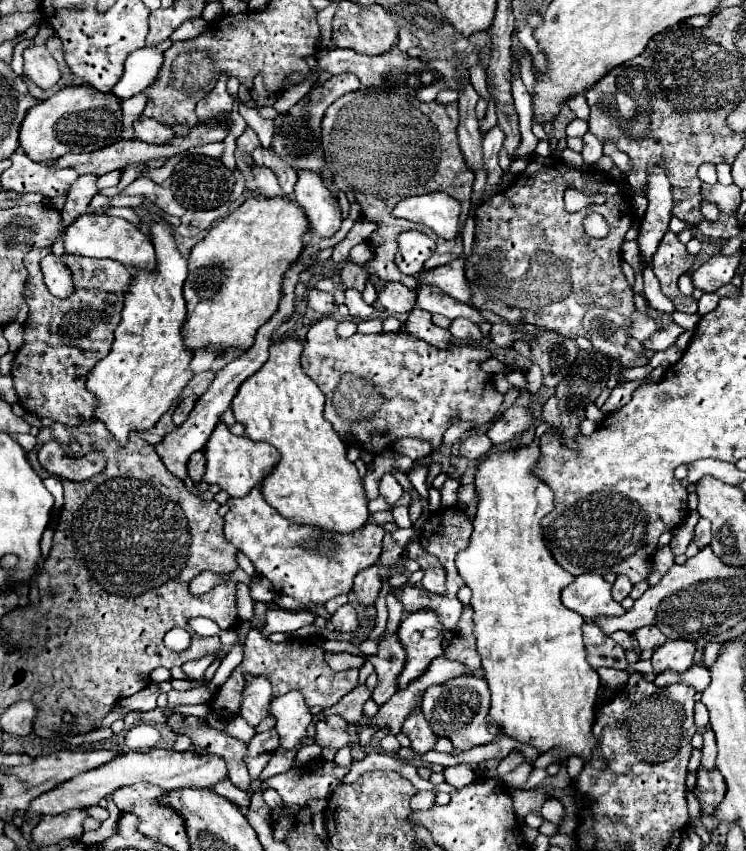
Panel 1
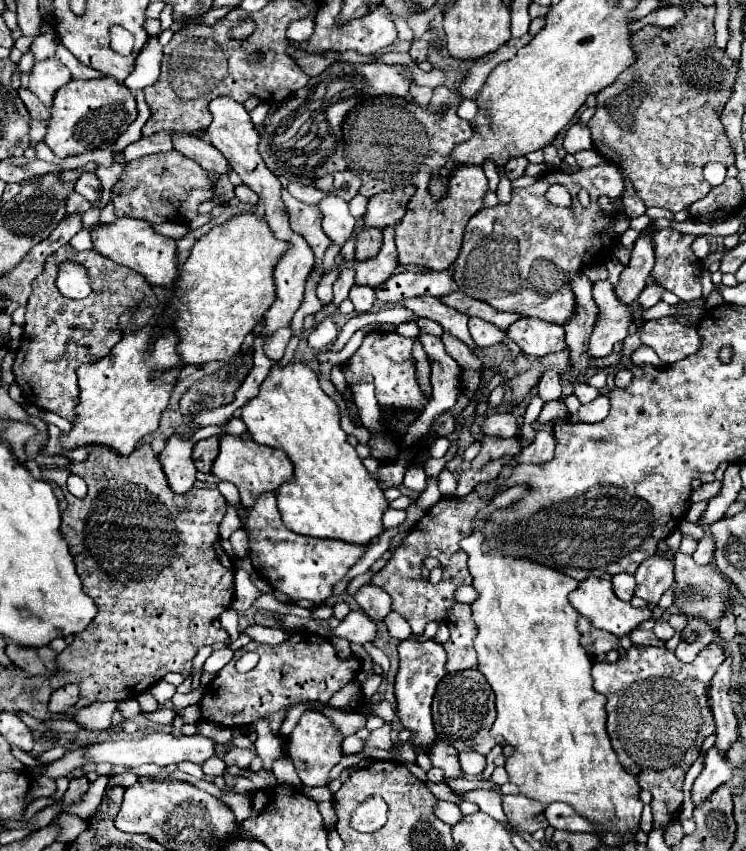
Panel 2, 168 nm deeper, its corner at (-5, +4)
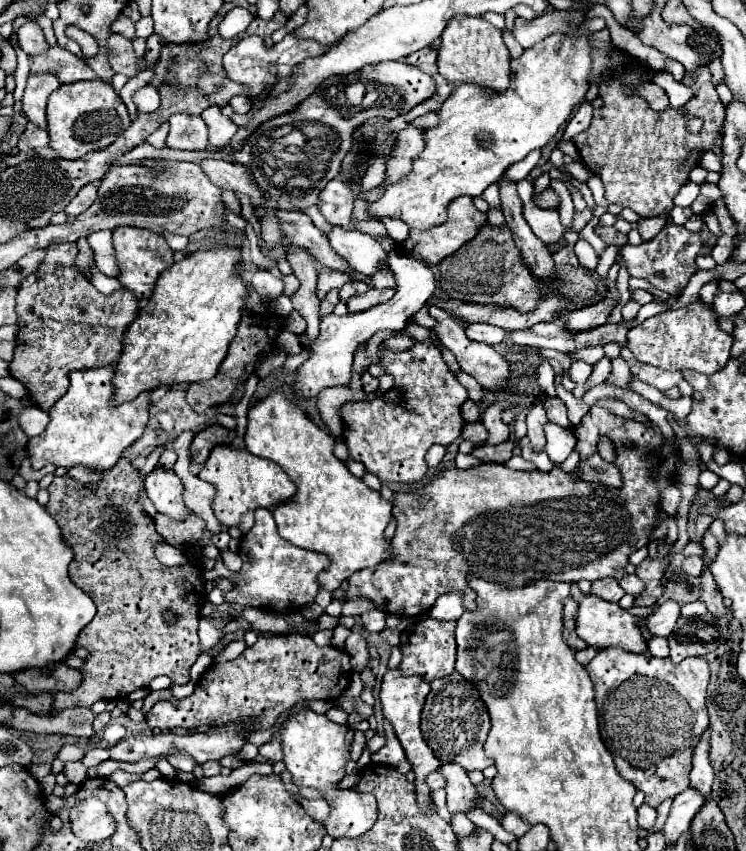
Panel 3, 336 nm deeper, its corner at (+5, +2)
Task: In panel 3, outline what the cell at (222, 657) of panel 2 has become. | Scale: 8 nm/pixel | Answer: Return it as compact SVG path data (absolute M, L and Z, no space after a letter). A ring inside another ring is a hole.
M232 641L224 651L220 651L220 655L214 659L214 663L222 663L222 661L228 661L228 659L234 659L234 657L238 657L244 649L246 649L244 641Z

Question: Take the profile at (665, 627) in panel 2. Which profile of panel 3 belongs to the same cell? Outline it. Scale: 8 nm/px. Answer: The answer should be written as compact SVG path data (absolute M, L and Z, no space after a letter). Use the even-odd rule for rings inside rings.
M664 601L650 617L648 617L648 629L652 635L668 637L680 617L680 605L676 601Z

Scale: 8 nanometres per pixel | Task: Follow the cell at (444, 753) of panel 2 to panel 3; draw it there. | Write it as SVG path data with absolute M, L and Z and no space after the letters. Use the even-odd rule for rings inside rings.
M442 763L438 773L446 777L446 793L448 793L448 811L468 811L474 807L476 787L470 783L466 771L454 763Z

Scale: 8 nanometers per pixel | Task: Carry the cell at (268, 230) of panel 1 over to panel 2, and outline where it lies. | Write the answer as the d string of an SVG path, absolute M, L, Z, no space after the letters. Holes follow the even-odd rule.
M246 211L200 237L188 261L180 267L172 301L164 307L160 319L174 327L180 337L178 355L184 367L232 361L240 353L246 335L274 303L272 271L288 243L278 241L266 225L256 213Z

